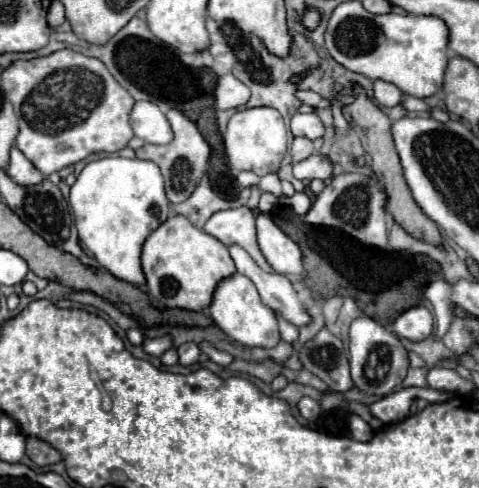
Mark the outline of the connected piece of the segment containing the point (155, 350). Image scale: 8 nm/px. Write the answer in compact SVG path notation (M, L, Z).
M168 335L160 337L160 339L144 339L144 343L142 343L142 349L148 355L156 355L156 357L160 357L168 347L172 347L172 339Z

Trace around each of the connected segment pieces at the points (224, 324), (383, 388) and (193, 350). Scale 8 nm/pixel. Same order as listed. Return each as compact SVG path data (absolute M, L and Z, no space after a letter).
M236 273L230 279L224 279L216 291L214 291L214 299L210 305L210 313L212 319L216 323L216 327L226 333L230 339L246 345L246 347L276 347L280 343L280 333L278 333L278 325L276 325L276 315L272 309L268 309L262 301L260 295L256 293L256 285L252 285L252 281L248 281L248 277Z
M362 315L350 325L350 369L352 369L352 381L360 391L384 397L394 391L394 387L402 385L406 371L410 367L408 351L400 343L400 339L386 331L382 325L378 325L374 319Z
M184 343L178 347L178 363L188 367L188 365L194 365L200 357L200 349L196 343Z

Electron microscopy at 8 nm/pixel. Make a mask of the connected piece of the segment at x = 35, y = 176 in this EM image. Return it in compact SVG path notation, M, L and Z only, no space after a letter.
M10 149L10 163L6 167L6 173L18 183L18 185L36 185L44 179L44 175L20 153L20 149Z

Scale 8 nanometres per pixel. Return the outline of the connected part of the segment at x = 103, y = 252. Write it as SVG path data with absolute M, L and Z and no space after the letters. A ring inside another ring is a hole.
M130 146L118 156L104 157L88 163L70 189L70 205L82 247L110 271L116 279L132 285L144 285L140 263L142 245L152 231L168 219L168 199L164 195L164 179L152 161L138 159Z

